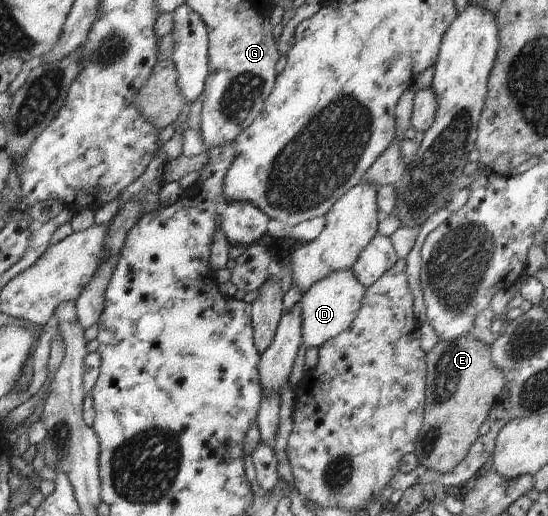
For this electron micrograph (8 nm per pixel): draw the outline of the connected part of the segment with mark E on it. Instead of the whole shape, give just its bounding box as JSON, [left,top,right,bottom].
[414,334,506,472]

